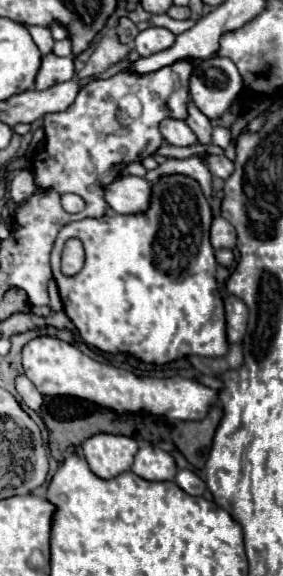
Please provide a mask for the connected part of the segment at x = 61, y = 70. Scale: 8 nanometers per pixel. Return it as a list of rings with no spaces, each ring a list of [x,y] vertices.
[[[49,52],[43,56],[39,74],[35,78],[35,90],[47,90],[59,82],[67,82],[73,78],[73,74],[73,58],[61,58]]]

